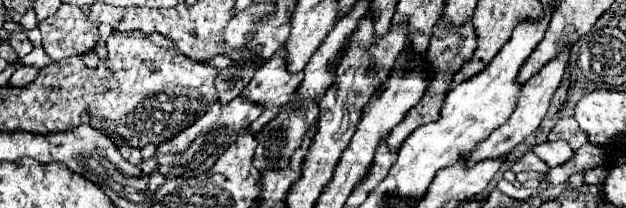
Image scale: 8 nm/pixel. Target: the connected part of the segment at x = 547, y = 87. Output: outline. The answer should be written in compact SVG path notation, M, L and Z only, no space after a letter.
M563 49L561 55L557 55L555 59L551 59L537 75L533 75L533 77L521 87L521 95L519 95L519 99L517 99L515 111L509 115L509 119L507 119L501 127L497 127L497 129L489 135L489 139L485 139L483 143L479 143L479 145L475 147L475 151L473 151L473 153L469 155L469 159L467 159L467 165L473 165L473 163L485 161L485 159L499 159L499 157L507 155L509 151L513 151L515 145L519 145L527 135L531 135L531 133L539 127L539 123L543 121L543 117L545 117L545 113L547 113L547 109L549 109L551 97L553 97L555 89L559 87L559 81L563 79L563 71L565 71L565 67L567 67L567 61L569 61L569 49Z

